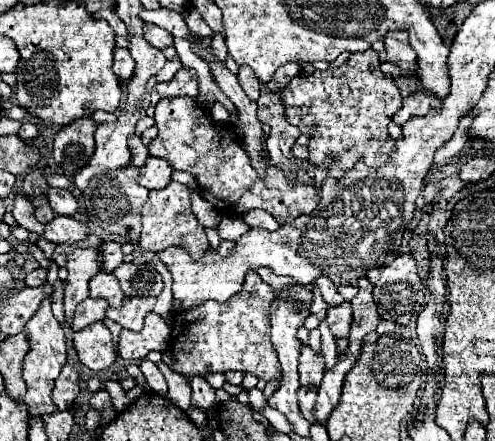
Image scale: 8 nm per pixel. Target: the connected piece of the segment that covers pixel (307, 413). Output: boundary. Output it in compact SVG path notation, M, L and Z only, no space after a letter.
M299 389L297 391L297 399L299 399L299 411L303 413L303 417L309 421L309 423L315 423L315 417L313 417L313 405L315 405L315 397L317 393L313 389Z

